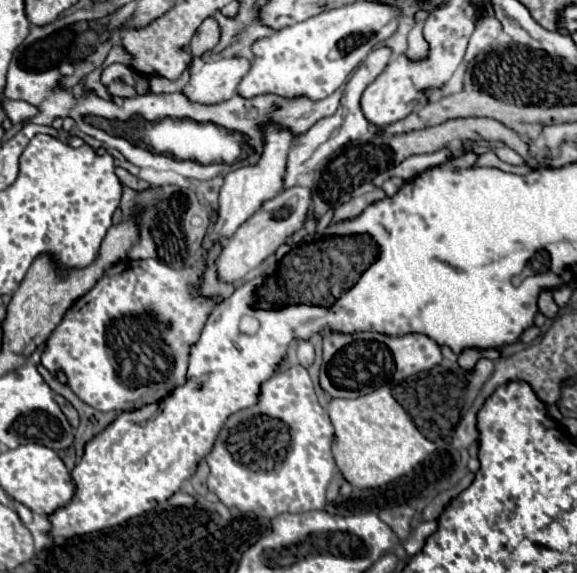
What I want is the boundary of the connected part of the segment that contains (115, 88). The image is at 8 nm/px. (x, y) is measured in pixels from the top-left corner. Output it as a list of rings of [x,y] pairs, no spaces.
[[[114,80],[110,86],[108,86],[108,92],[112,96],[134,96],[134,86],[126,84],[124,80]]]

